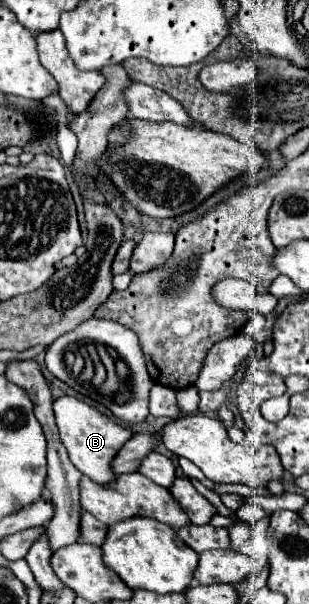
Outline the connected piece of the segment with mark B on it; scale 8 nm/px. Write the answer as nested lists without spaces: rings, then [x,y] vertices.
[[[64,395],[54,401],[54,415],[56,415],[56,425],[60,429],[62,443],[68,449],[70,461],[96,483],[112,481],[116,475],[110,471],[110,461],[114,459],[118,449],[132,437],[132,431],[114,423],[112,419],[108,419],[88,403],[70,395]]]

